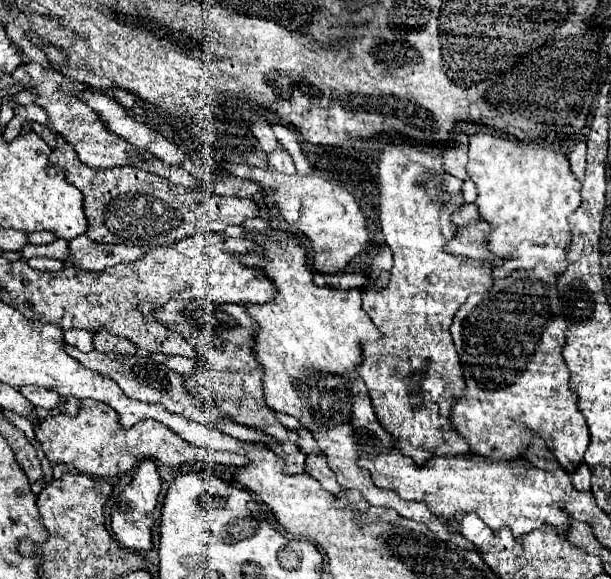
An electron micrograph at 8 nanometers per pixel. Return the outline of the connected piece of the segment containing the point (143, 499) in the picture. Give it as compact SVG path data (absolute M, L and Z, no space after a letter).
M142 460L134 480L120 492L116 504L112 506L112 532L120 546L136 552L148 552L152 548L152 526L154 510L158 506L158 494L162 490L162 480L158 476L156 464L152 460Z

